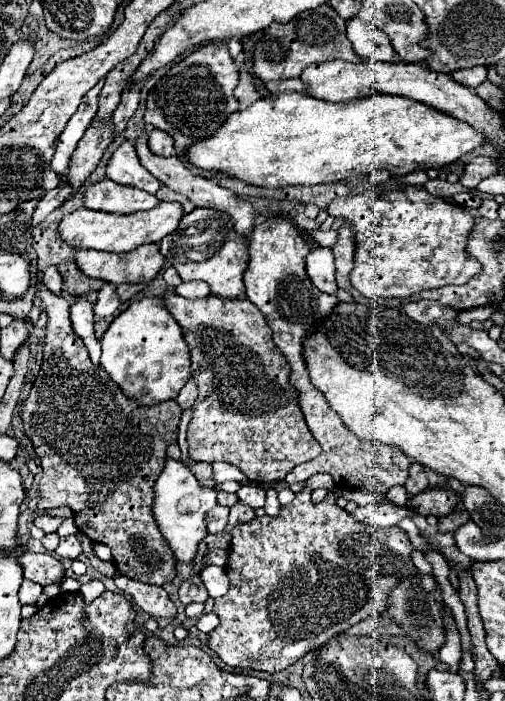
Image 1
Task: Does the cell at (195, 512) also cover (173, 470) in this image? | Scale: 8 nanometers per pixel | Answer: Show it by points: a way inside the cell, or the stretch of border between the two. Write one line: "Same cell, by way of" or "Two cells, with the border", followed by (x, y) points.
Same cell, by way of (196, 492), (180, 489)

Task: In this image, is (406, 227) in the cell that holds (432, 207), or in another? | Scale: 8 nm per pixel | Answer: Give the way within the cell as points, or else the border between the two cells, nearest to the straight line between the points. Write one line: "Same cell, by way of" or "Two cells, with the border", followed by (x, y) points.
Same cell, by way of (429, 215)

